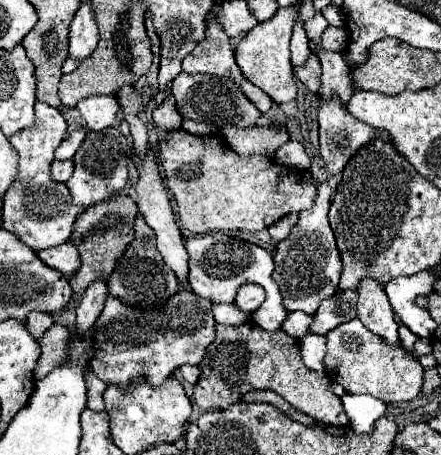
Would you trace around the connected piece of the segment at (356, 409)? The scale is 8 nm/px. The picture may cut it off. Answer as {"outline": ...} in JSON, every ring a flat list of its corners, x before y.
{"outline":[[345,393,341,397,341,403,345,407,345,413,349,417,349,427,359,433,359,435,367,435,371,433,371,429,375,429,375,423,381,417,395,417,401,413,401,409,393,409,387,407,383,401,369,397,369,395,349,395]]}

